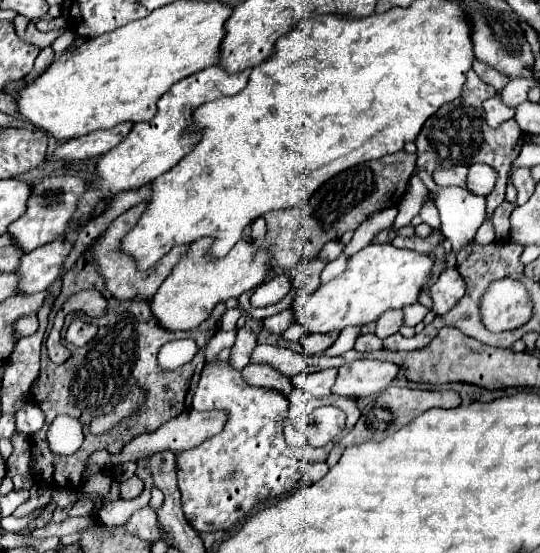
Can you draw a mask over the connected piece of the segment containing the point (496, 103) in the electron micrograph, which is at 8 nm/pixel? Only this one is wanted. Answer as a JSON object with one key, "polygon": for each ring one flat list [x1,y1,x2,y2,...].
{"polygon":[[497,91,493,97,485,99,483,101,483,109,485,109,485,119,487,119,487,123,491,127,499,127,501,123,509,121,515,115,515,109,513,107,507,107,501,101,501,91]]}

